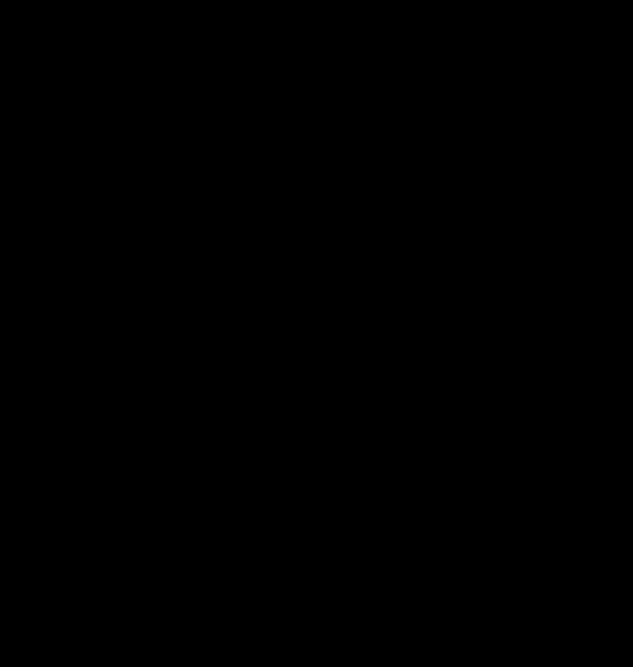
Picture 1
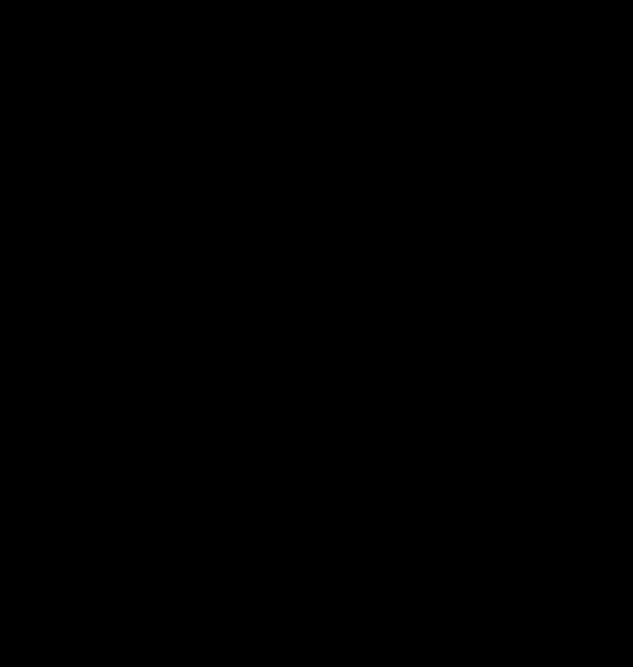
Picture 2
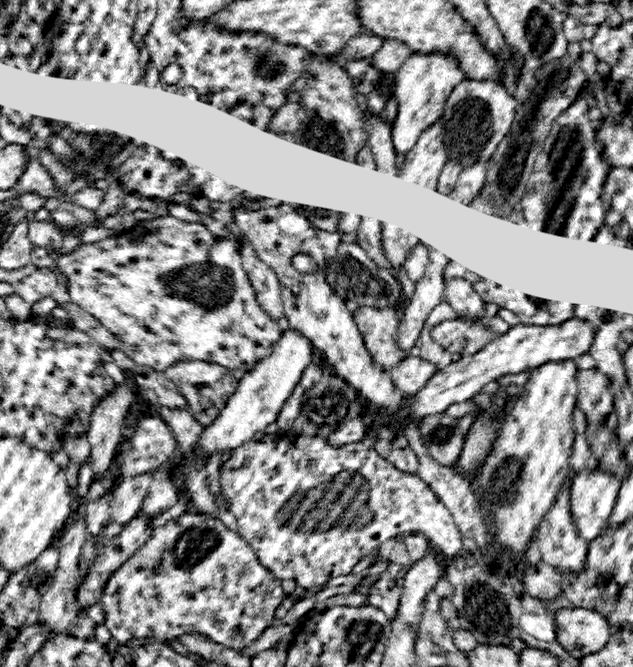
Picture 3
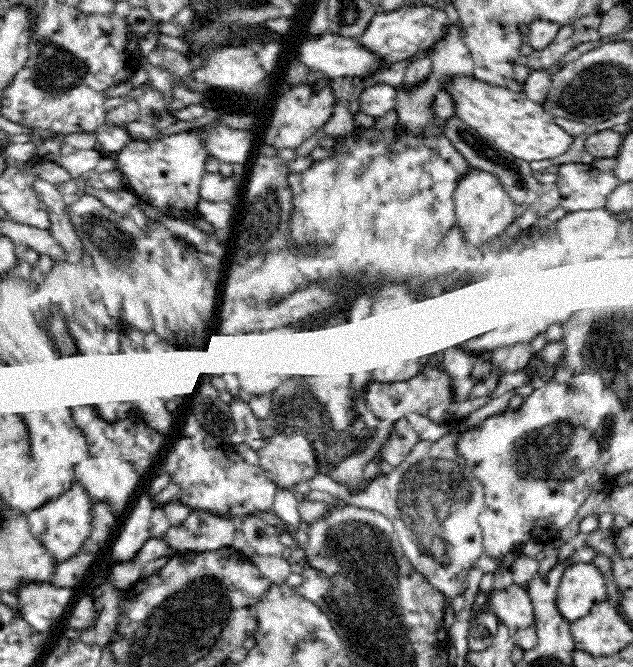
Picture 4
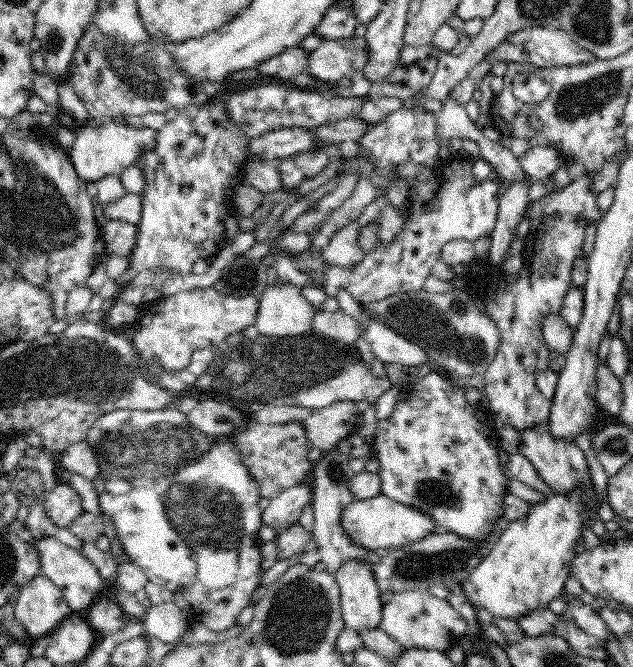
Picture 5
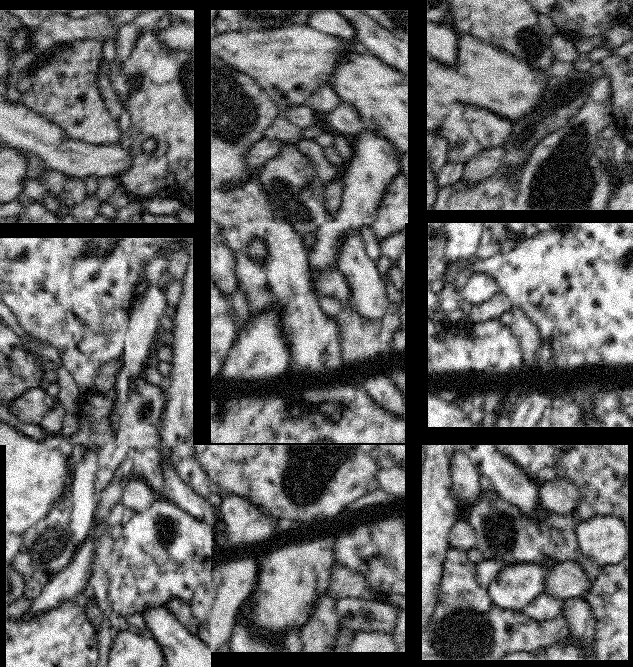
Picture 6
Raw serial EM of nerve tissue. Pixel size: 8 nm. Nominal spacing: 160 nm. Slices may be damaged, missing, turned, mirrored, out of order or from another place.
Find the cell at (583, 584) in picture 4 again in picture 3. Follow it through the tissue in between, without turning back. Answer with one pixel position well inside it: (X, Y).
(492, 663)

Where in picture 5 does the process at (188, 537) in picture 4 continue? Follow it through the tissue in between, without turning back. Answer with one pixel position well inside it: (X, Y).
(120, 239)

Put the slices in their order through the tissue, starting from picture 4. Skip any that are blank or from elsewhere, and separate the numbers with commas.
4, 5, 6, 3

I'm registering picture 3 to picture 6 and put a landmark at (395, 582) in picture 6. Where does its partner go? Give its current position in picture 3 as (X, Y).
(624, 421)

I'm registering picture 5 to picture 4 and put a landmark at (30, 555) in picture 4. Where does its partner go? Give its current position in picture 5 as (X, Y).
(108, 0)

